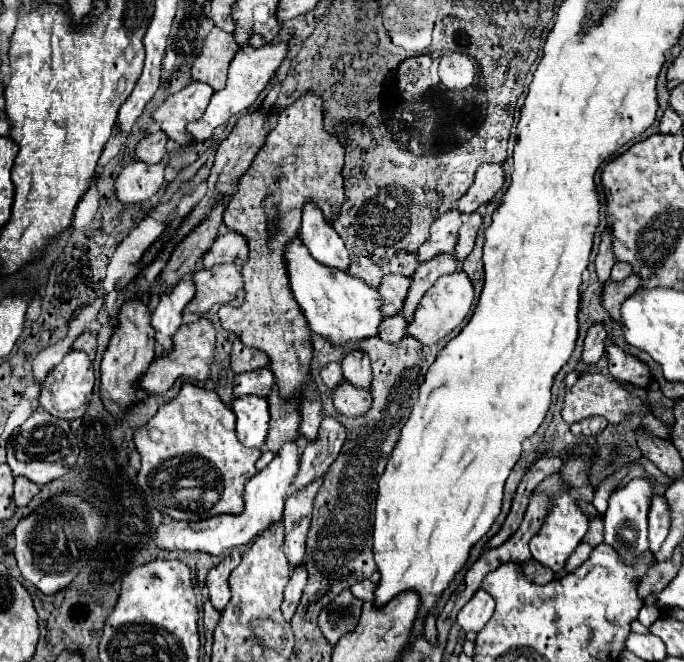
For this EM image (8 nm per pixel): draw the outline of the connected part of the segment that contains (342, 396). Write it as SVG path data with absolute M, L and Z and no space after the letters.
M343 382L333 390L333 404L337 412L341 412L347 418L359 418L365 416L365 412L371 410L371 394L367 390L353 388L351 384Z

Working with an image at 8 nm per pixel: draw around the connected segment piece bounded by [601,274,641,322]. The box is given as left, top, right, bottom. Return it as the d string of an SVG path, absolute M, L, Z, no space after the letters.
M633 274L629 280L625 282L609 282L605 284L605 290L603 290L603 308L619 322L619 306L623 304L623 300L627 296L631 296L631 292L635 292L639 288L639 278Z

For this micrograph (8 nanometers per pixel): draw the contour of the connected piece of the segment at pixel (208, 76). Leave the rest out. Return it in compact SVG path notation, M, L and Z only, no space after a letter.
M213 28L203 42L203 50L199 58L193 62L193 78L197 82L207 82L213 90L221 90L227 80L229 62L233 60L239 44L233 34L223 32L221 28Z

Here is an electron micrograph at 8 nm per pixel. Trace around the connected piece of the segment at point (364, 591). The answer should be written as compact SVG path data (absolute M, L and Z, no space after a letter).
M361 580L361 582L357 582L357 584L351 586L351 592L353 592L357 598L361 598L361 600L373 602L373 600L375 600L375 588L377 588L377 586L375 586L371 580Z

